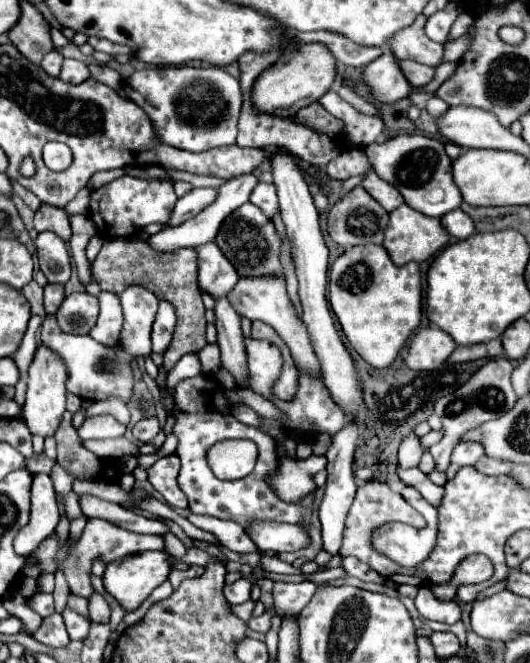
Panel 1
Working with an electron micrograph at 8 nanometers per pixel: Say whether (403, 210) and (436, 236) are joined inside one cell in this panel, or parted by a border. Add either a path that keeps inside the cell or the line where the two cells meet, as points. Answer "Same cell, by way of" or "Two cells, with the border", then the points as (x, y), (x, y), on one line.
Same cell, by way of (426, 238)

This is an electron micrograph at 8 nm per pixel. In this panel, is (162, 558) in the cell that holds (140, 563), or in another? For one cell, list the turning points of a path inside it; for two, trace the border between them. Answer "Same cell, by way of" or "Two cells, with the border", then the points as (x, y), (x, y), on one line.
Same cell, by way of (151, 562)

